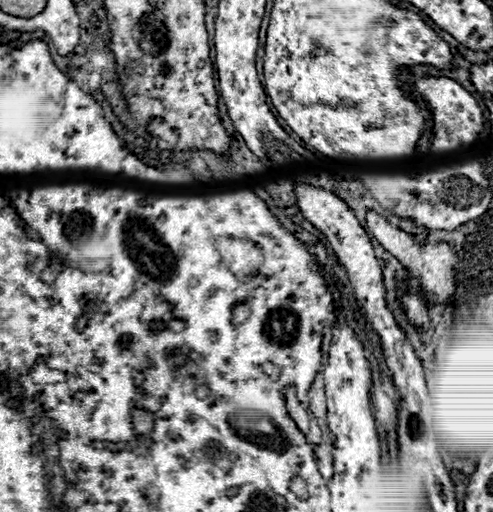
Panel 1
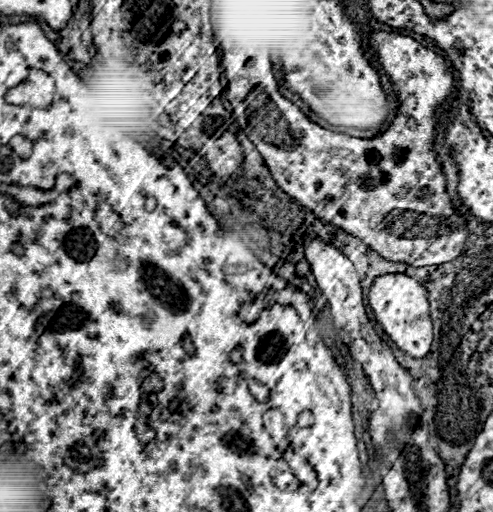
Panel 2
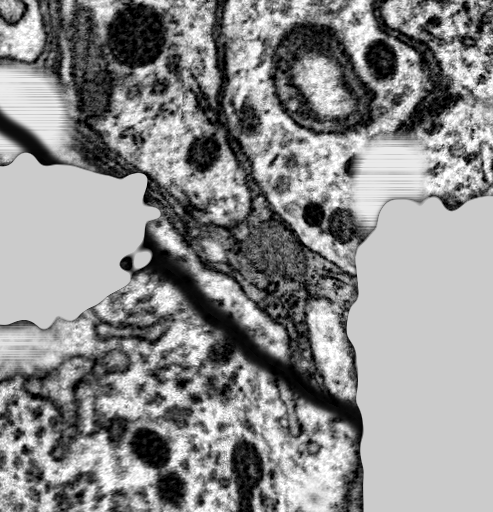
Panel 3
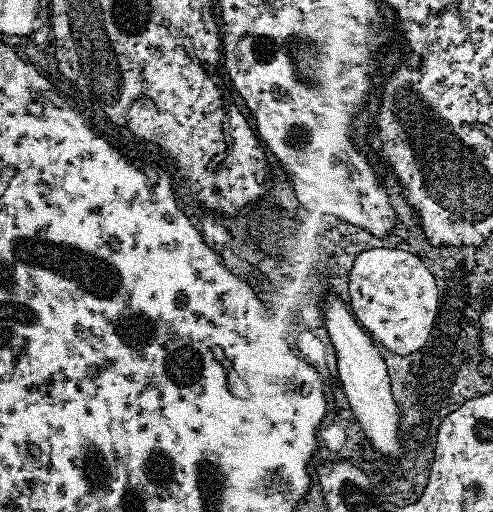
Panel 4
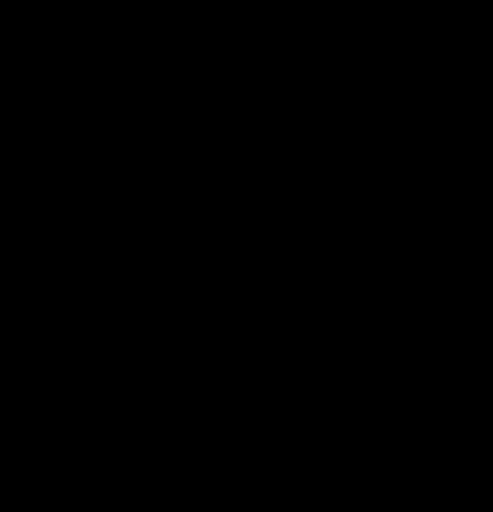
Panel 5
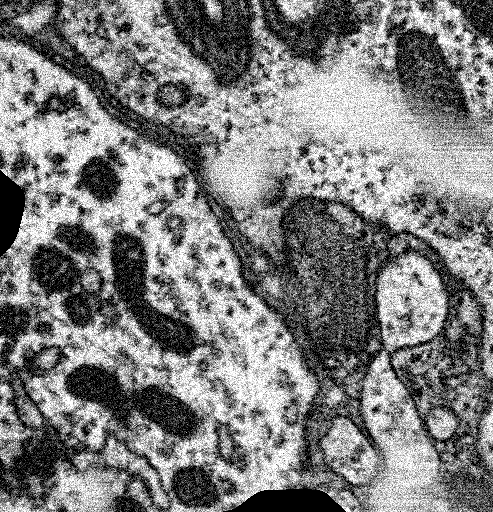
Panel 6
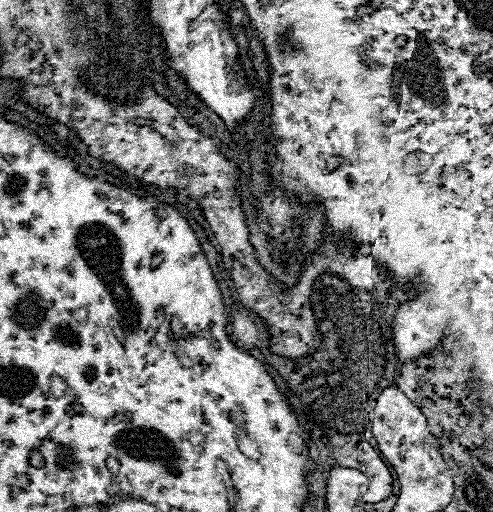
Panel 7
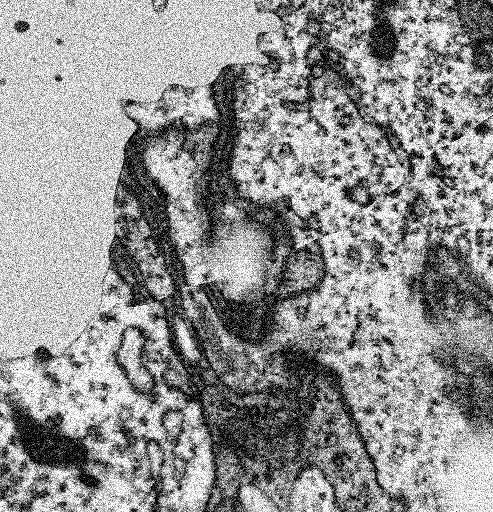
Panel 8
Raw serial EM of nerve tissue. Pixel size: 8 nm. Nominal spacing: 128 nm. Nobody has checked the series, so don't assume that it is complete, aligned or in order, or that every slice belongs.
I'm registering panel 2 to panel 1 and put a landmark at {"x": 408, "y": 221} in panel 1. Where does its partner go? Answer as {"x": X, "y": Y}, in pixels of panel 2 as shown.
{"x": 401, "y": 252}

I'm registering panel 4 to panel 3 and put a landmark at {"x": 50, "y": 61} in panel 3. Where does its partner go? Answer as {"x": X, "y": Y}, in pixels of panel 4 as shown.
{"x": 53, "y": 29}

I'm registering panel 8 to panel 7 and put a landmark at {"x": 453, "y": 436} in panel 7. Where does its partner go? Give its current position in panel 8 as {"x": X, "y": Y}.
{"x": 370, "y": 503}

